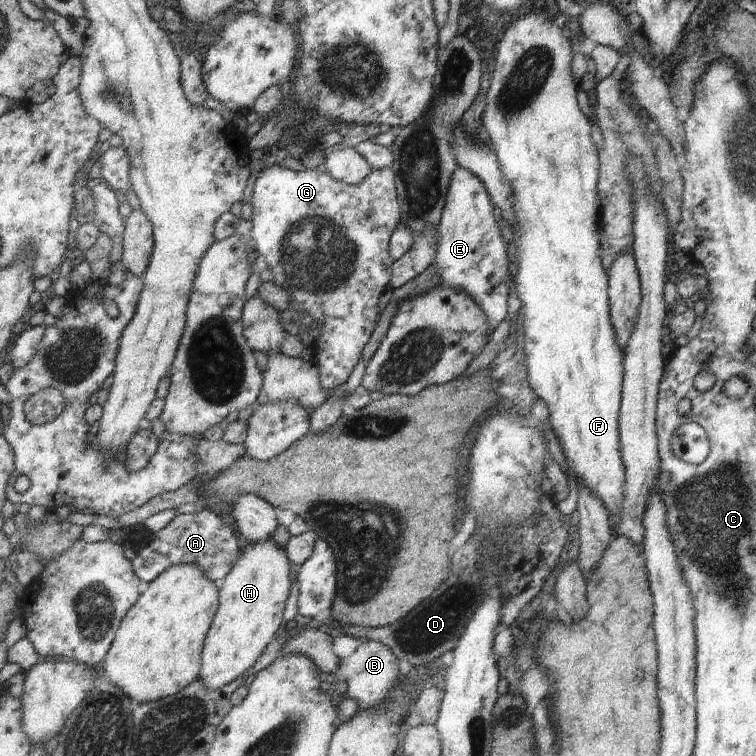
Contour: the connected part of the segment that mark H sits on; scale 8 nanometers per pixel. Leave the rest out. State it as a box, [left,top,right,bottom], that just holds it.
[200,539,294,689]

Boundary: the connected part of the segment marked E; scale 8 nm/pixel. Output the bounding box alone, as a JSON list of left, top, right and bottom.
[437,167,513,330]

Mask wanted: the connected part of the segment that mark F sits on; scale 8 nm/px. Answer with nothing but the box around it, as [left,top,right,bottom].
[484,6,625,538]

